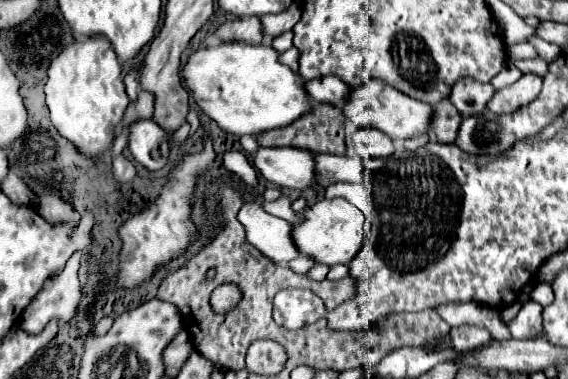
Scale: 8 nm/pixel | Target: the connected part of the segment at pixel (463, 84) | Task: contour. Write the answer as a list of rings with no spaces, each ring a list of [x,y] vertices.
[[[461,79],[451,89],[449,99],[451,99],[451,103],[455,103],[455,109],[463,117],[467,117],[467,115],[477,115],[479,111],[485,111],[493,93],[495,91],[489,83],[477,83],[473,79]]]

